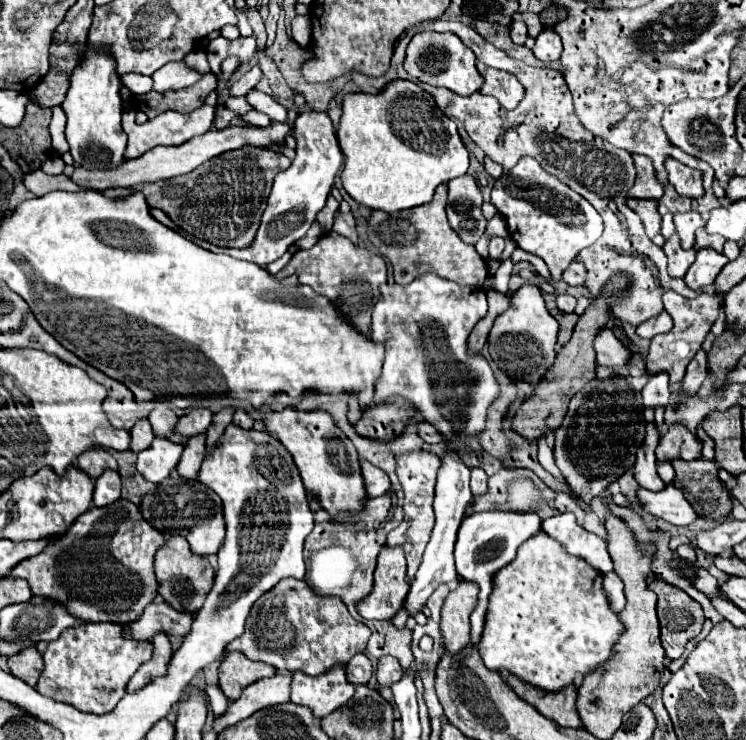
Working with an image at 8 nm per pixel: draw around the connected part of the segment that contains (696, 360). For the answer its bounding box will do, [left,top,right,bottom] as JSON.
[678,349,708,395]

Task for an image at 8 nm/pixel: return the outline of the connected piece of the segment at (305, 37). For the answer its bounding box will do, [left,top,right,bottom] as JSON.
[291,17,312,47]

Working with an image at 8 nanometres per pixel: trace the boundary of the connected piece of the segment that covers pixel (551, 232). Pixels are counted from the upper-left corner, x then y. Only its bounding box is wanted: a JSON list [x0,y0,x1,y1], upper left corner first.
[492,157,602,281]

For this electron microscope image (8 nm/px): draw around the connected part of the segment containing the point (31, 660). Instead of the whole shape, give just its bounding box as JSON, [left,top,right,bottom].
[8,647,44,687]

